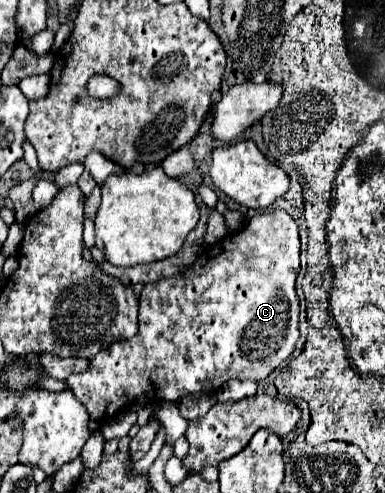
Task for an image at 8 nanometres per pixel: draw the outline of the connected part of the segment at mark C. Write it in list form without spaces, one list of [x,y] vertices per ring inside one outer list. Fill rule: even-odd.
[[[274,210],[274,212],[266,212],[266,214],[256,214],[254,218],[250,218],[240,230],[230,232],[228,236],[224,236],[216,246],[208,248],[206,252],[202,252],[194,264],[182,274],[182,276],[174,276],[174,278],[162,278],[158,282],[146,284],[142,294],[140,294],[140,304],[138,304],[138,320],[140,320],[140,330],[134,338],[130,340],[118,340],[114,342],[110,348],[98,352],[92,360],[90,360],[90,368],[84,374],[72,374],[66,384],[68,388],[74,392],[74,396],[86,406],[88,414],[92,420],[106,420],[116,416],[118,412],[128,410],[128,406],[134,404],[136,398],[144,398],[150,402],[162,402],[162,400],[178,400],[184,394],[214,394],[218,388],[222,388],[222,384],[226,384],[226,380],[254,380],[260,382],[264,380],[272,370],[276,370],[296,348],[296,342],[300,338],[298,332],[298,322],[300,322],[300,306],[298,306],[298,296],[294,290],[294,282],[300,270],[300,236],[298,236],[298,226],[294,222],[294,218],[284,212],[284,210]]]

